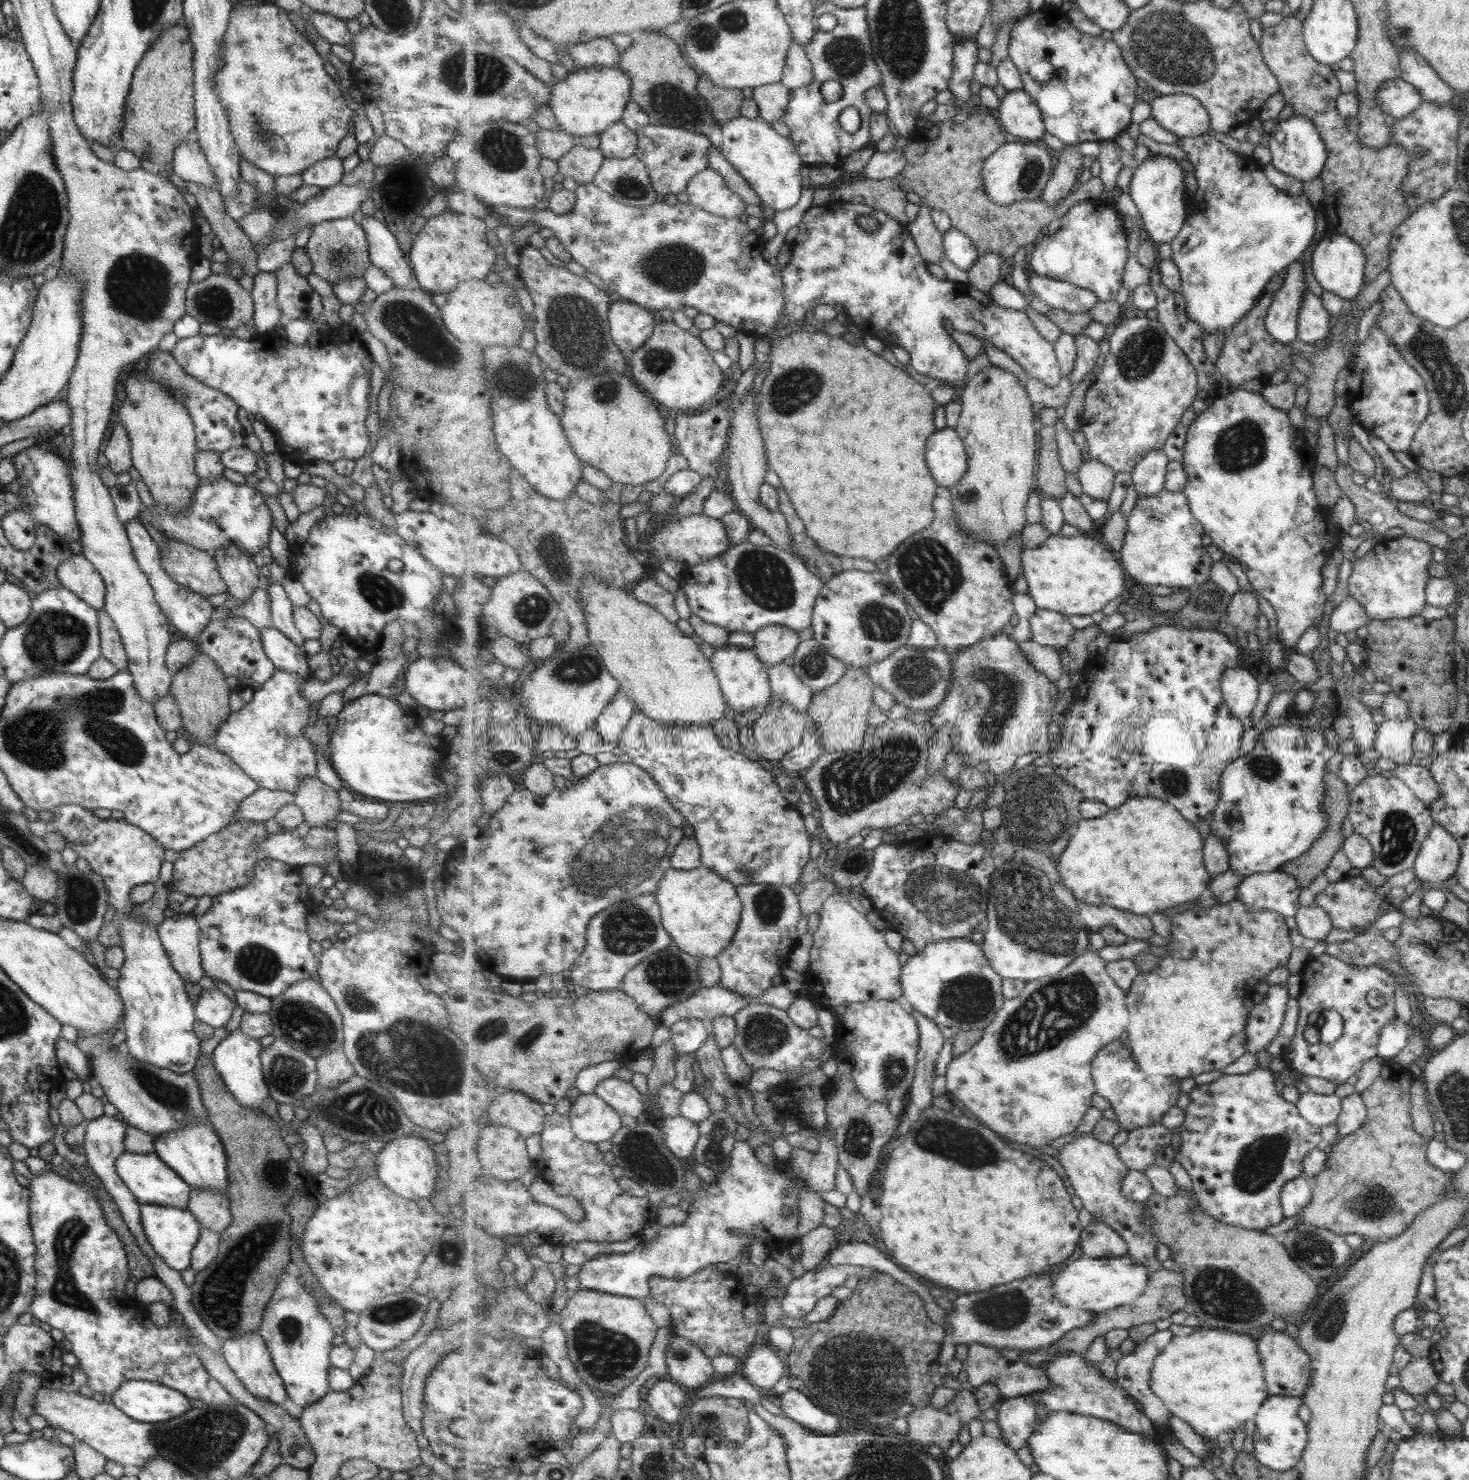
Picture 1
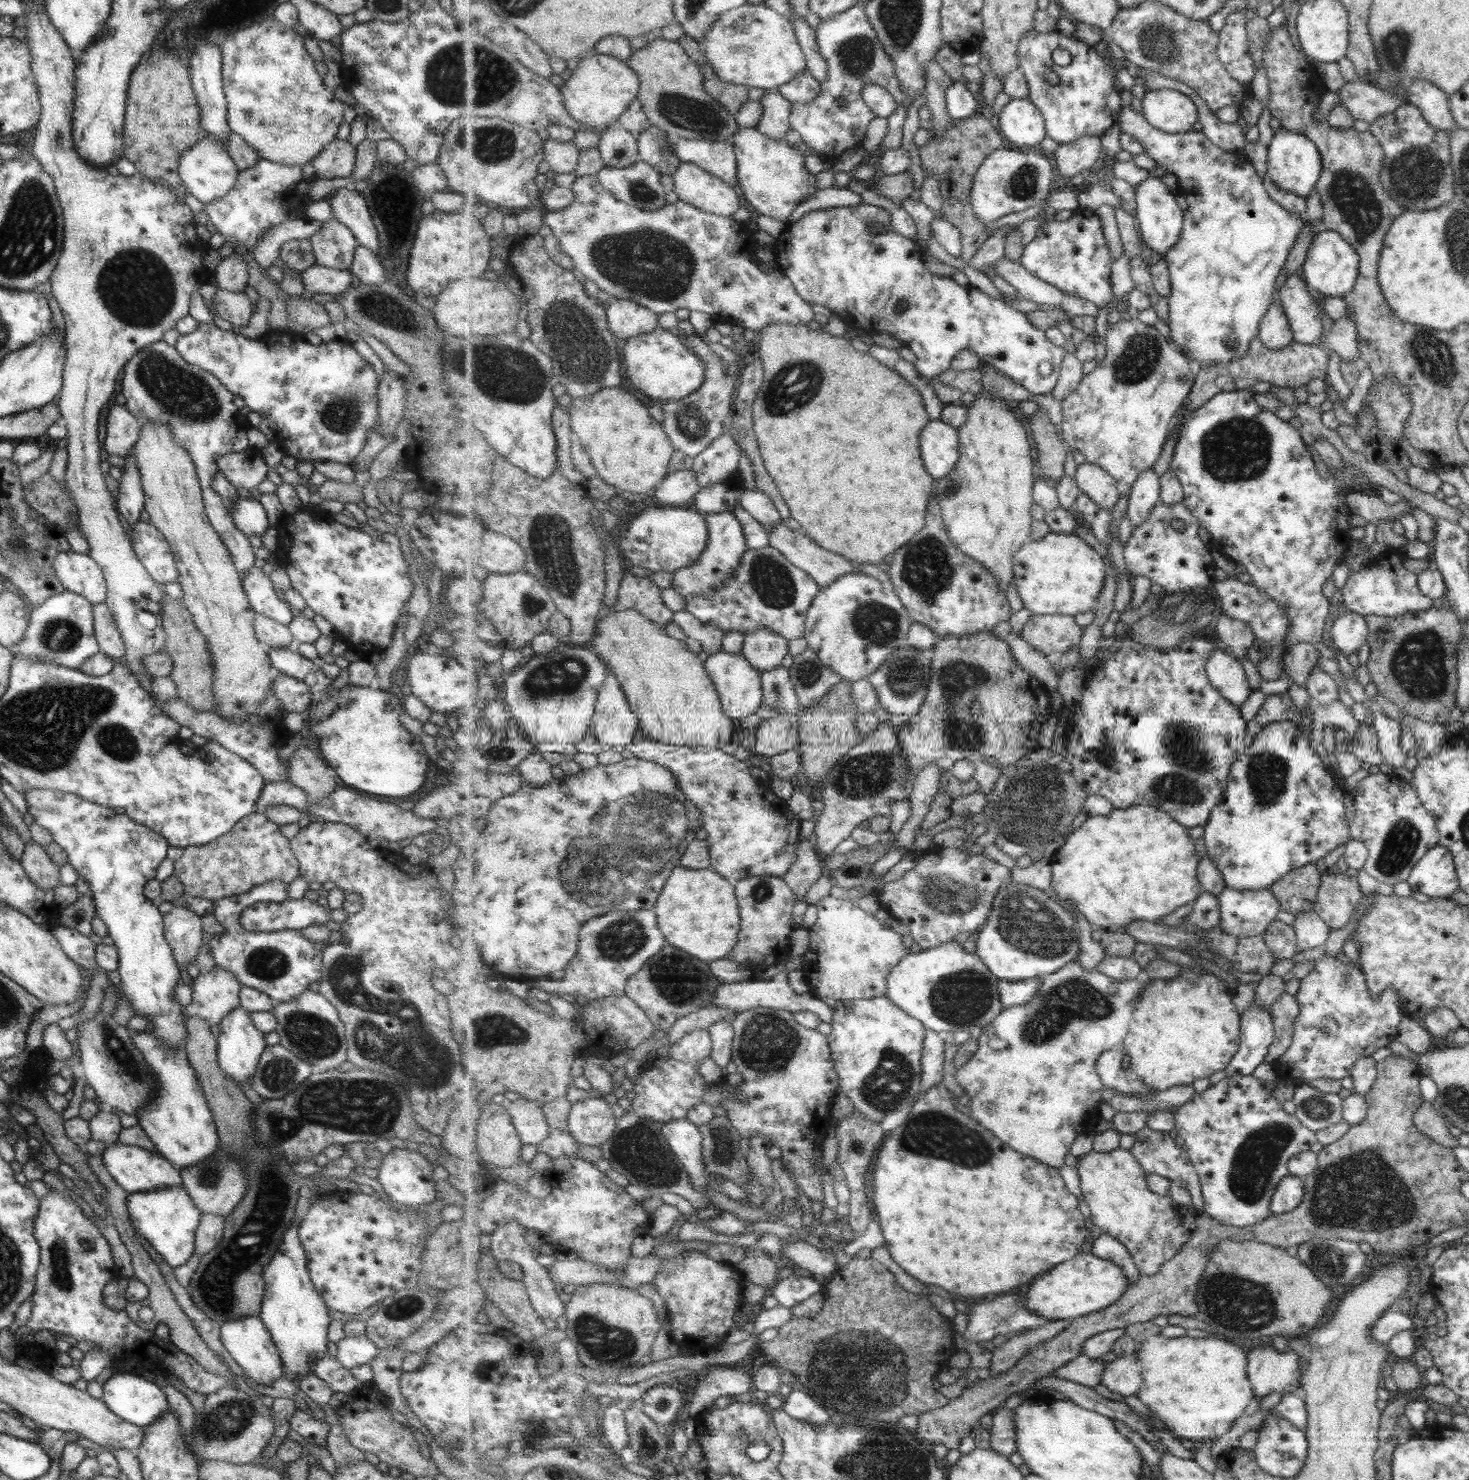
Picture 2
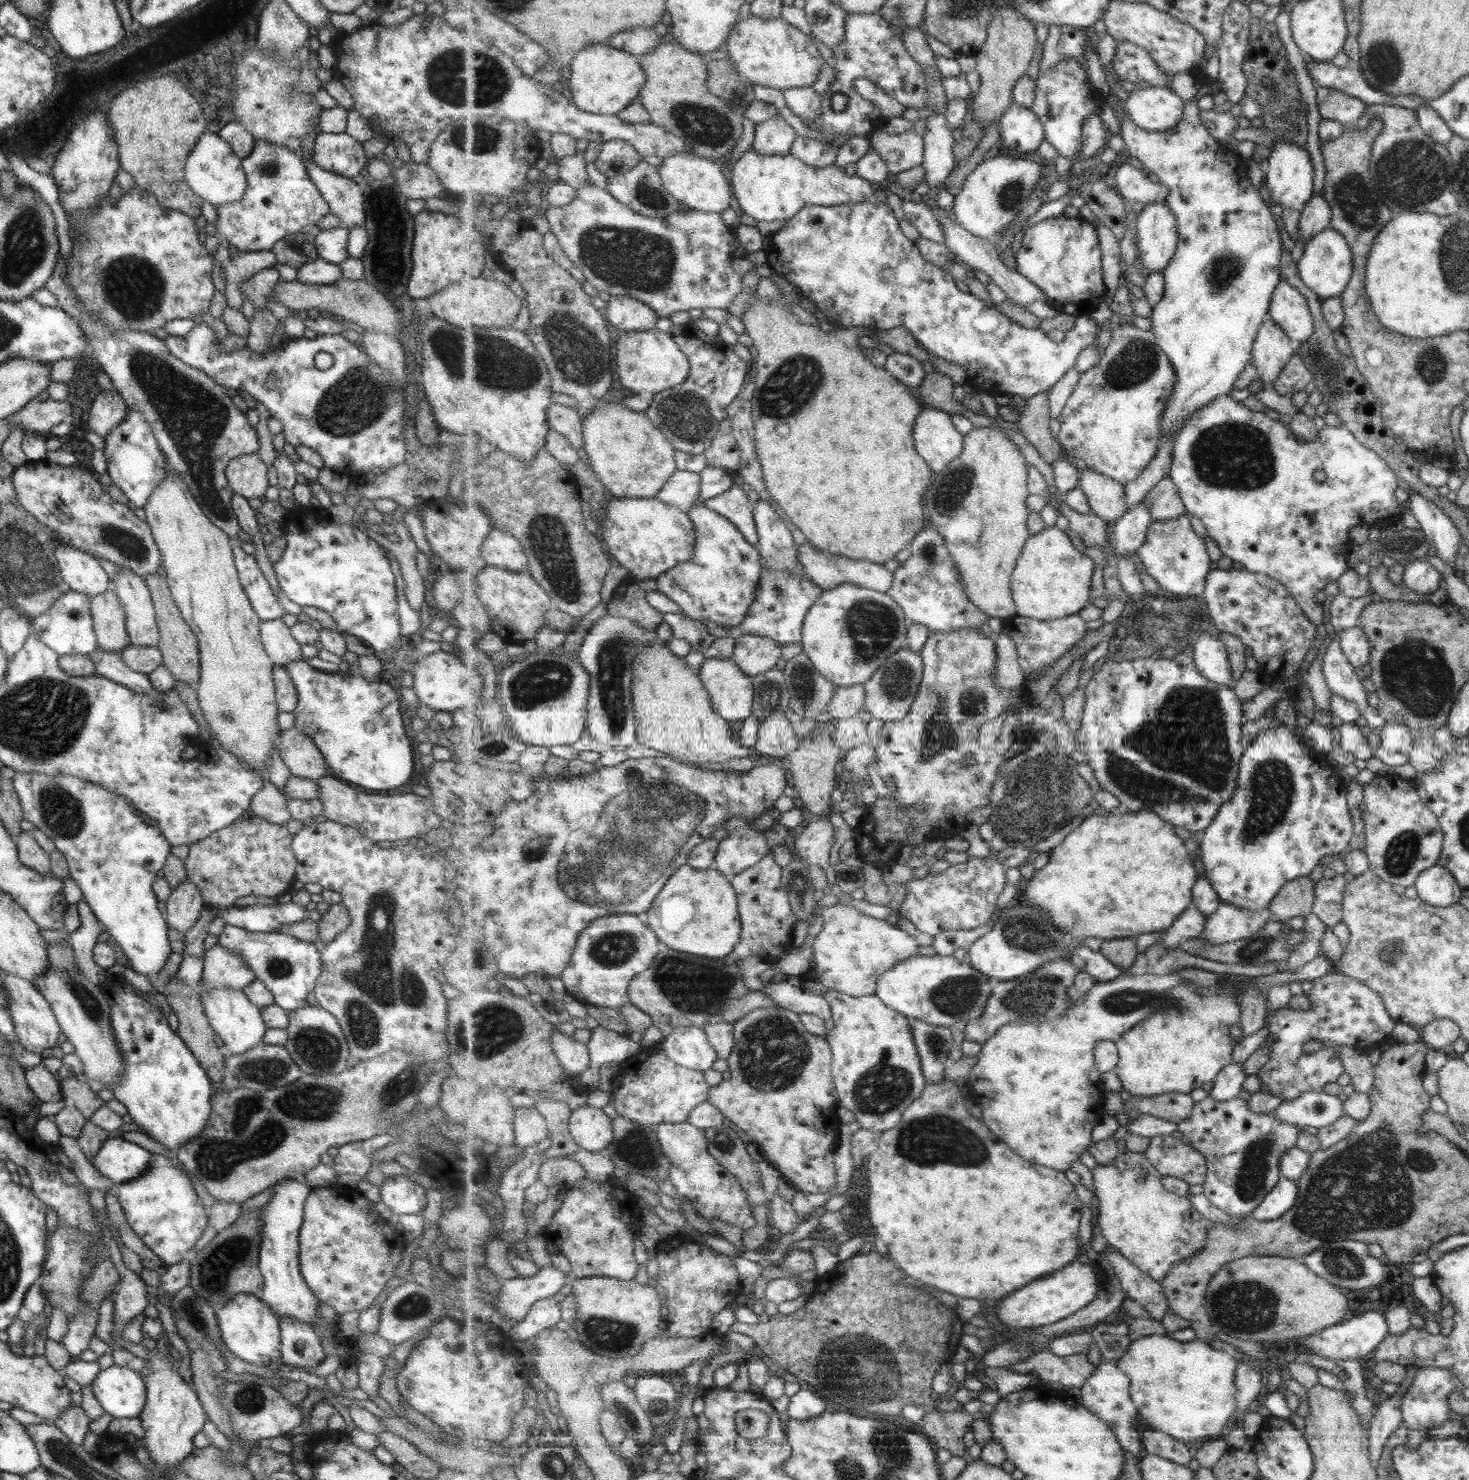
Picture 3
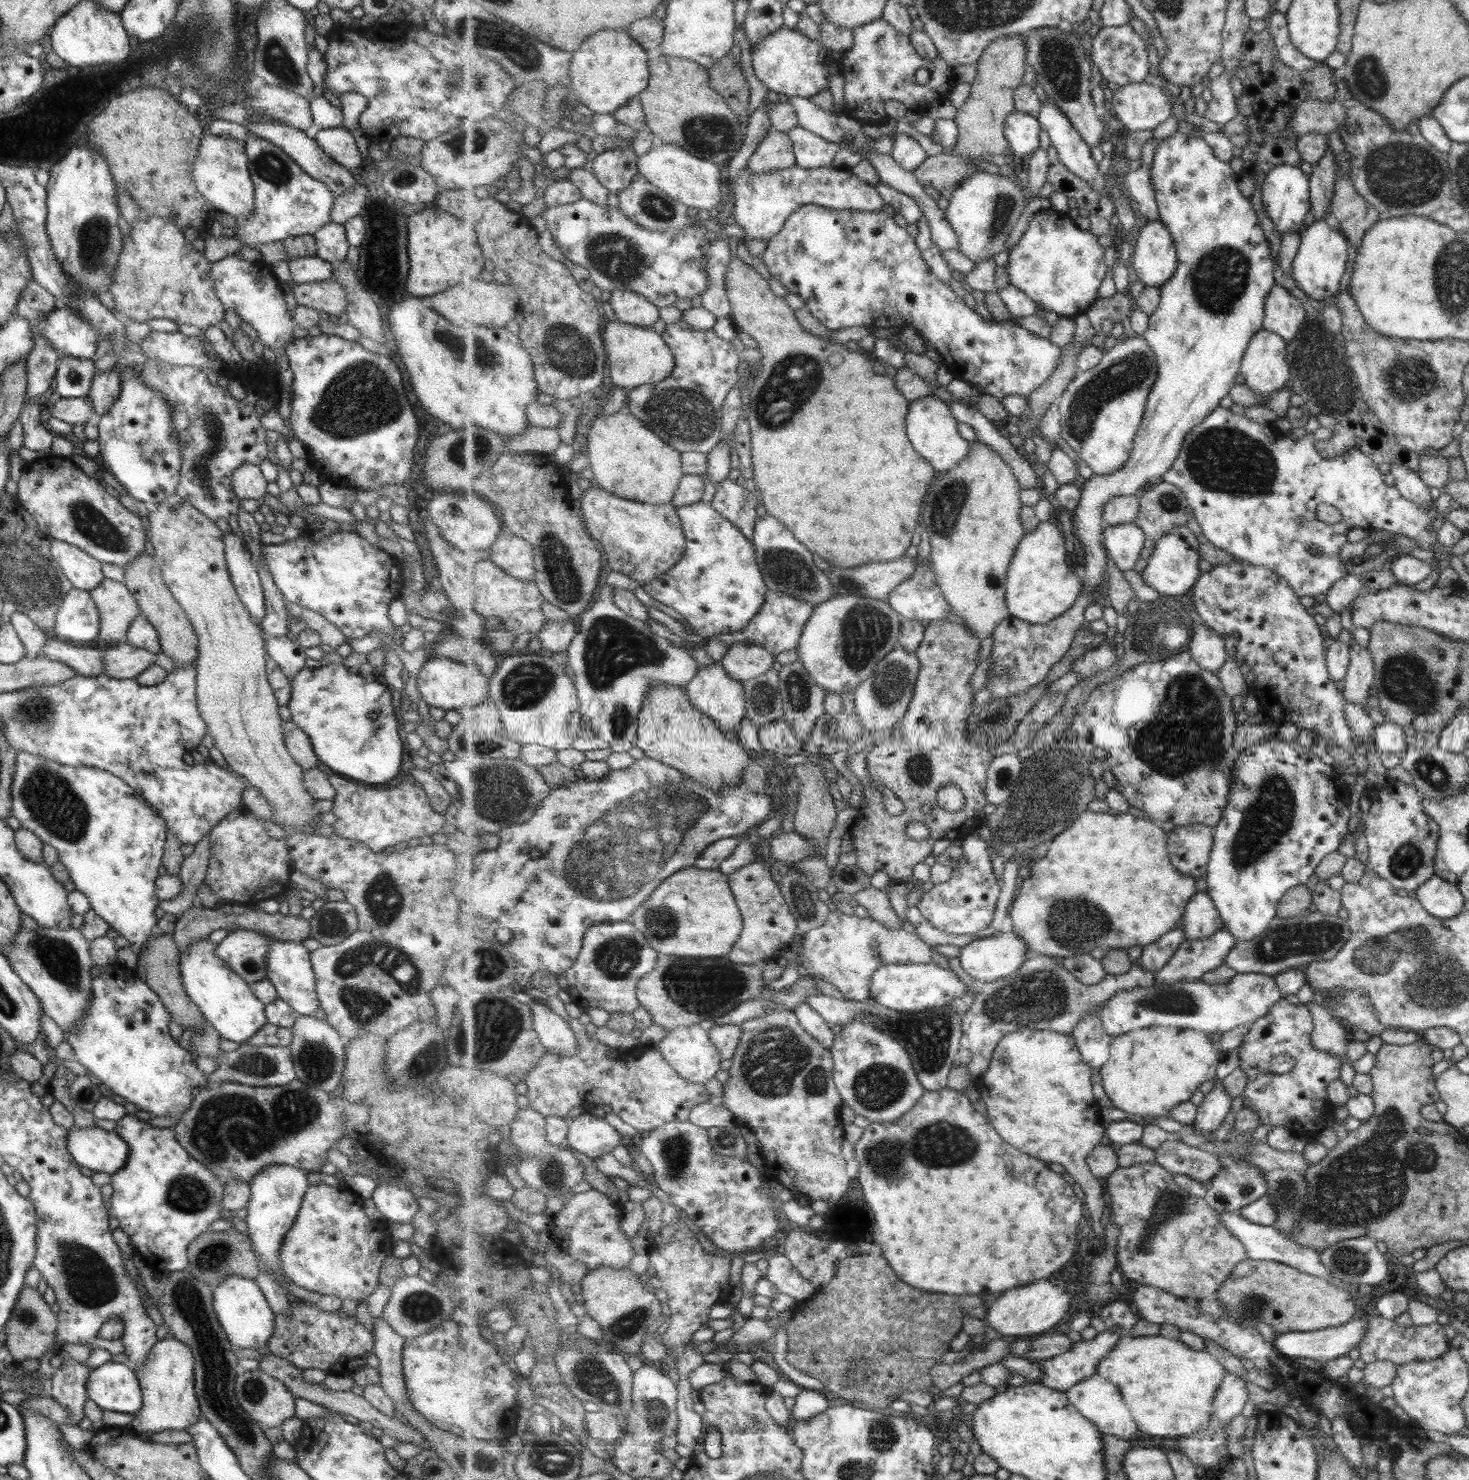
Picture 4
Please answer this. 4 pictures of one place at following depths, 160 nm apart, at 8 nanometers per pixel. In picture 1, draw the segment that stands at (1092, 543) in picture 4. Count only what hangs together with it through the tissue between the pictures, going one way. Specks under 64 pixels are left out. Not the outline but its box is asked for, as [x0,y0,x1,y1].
[1170,134,1315,336]

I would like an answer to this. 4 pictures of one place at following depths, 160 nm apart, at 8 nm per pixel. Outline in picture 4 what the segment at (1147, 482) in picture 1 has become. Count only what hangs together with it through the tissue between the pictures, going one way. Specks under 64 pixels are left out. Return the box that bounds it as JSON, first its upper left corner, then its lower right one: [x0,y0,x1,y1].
[1103,522,1148,572]

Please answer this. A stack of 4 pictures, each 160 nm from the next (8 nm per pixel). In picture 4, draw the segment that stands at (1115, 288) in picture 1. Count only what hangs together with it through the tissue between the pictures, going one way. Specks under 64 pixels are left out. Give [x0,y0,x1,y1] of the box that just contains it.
[1007,207,1108,318]

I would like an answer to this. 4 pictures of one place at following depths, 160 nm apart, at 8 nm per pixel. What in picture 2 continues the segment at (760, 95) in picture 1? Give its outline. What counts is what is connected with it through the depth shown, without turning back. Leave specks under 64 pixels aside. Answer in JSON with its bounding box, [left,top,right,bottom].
[757,89,792,140]

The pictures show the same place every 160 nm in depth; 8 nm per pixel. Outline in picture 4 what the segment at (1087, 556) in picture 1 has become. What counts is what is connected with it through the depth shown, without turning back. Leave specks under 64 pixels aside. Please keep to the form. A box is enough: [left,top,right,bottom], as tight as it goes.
[1007,522,1084,624]

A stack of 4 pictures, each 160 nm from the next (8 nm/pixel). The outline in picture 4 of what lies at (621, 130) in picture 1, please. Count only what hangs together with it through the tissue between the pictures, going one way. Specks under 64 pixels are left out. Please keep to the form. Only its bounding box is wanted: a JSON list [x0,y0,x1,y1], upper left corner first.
[590,145,638,194]

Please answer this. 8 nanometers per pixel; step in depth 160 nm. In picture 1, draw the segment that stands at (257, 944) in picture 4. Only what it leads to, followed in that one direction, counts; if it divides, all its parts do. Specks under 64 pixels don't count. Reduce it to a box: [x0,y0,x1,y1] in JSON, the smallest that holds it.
[193,989,235,1030]

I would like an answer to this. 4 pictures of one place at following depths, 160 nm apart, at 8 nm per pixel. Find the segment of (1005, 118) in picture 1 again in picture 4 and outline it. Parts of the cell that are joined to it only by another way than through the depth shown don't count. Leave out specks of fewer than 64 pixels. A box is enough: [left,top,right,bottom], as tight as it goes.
[1005,111,1042,156]

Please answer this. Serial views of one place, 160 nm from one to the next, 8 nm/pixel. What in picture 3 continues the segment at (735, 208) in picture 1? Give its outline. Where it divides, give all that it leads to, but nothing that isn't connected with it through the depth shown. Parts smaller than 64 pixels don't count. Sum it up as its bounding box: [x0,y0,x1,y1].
[659,153,734,213]

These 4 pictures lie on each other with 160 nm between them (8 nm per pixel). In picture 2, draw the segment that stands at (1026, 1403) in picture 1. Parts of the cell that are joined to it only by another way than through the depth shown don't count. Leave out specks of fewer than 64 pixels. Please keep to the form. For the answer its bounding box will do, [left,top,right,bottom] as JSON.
[990,1406,1018,1456]

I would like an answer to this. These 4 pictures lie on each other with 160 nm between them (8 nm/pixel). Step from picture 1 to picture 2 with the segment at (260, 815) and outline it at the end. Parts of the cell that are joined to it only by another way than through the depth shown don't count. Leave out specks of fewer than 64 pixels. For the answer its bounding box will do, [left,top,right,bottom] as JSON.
[254,779,306,814]

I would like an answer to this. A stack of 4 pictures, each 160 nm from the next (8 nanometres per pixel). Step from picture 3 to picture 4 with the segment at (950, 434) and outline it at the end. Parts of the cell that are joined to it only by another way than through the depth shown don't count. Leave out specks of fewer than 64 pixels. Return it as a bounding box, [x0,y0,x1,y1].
[906,395,971,470]

